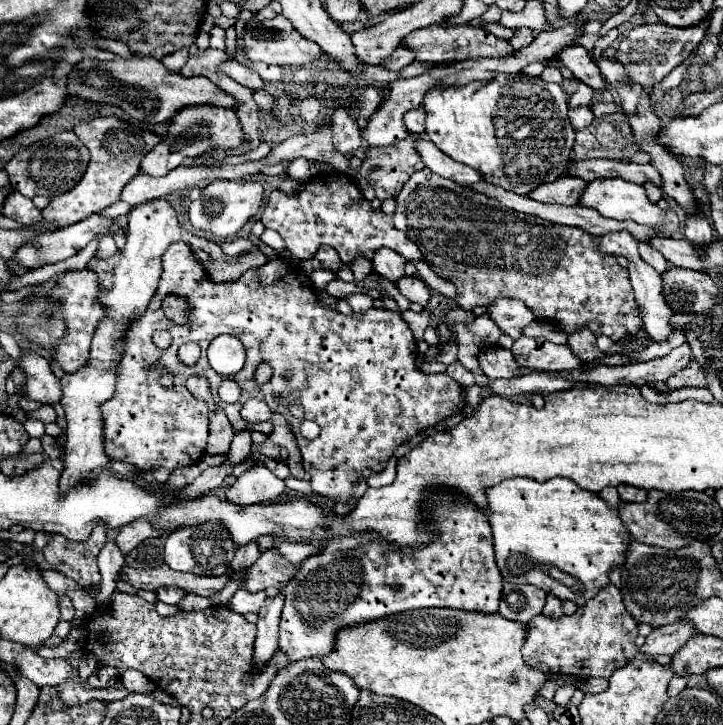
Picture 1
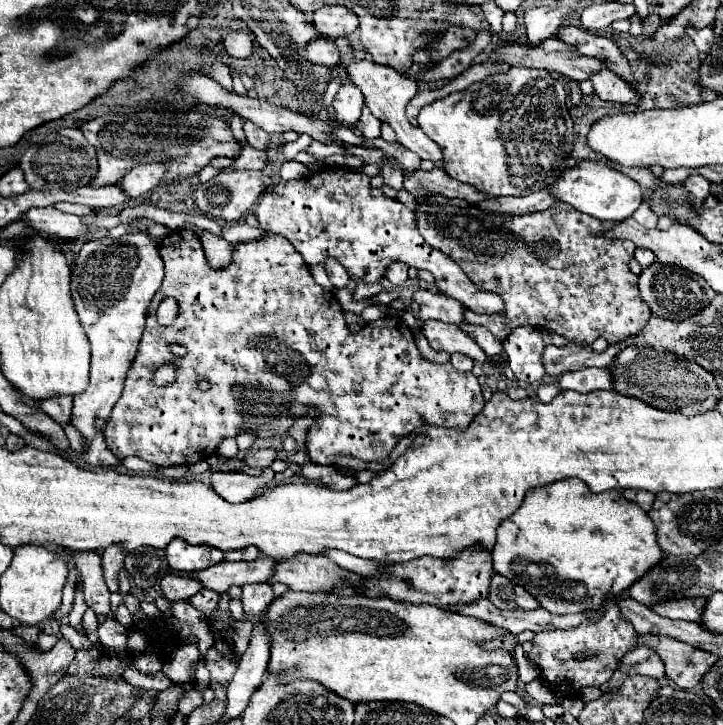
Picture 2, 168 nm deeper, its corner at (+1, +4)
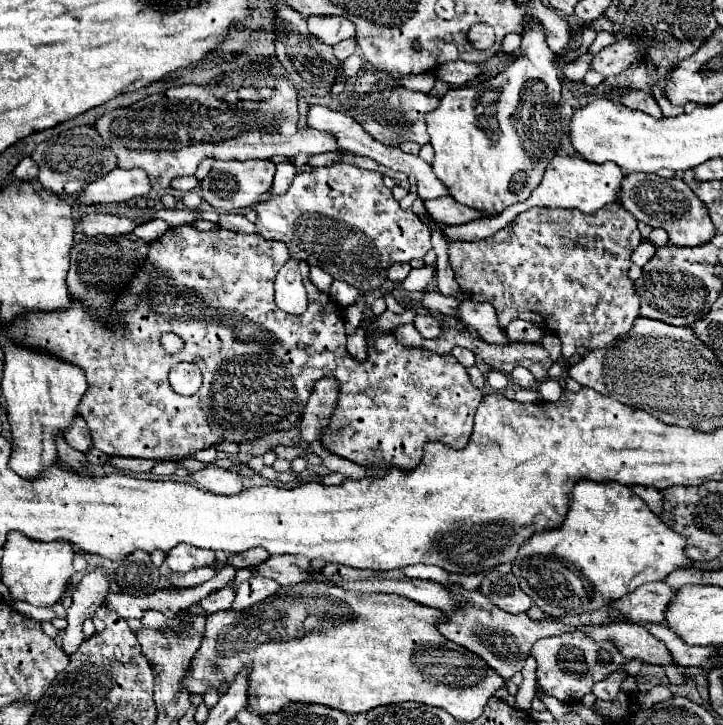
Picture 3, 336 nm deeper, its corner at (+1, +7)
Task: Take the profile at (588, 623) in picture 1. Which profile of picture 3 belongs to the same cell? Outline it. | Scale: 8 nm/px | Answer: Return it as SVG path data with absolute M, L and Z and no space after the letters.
M572 630L572 632L564 632L560 636L542 638L532 646L530 654L534 656L534 660L538 664L538 670L536 670L538 684L546 690L548 696L558 698L560 702L580 700L584 694L588 694L592 690L594 682L604 680L608 674L616 672L616 668L626 666L630 670L630 662L620 654L620 650L616 648L614 642L610 642L610 640L596 642L582 630Z

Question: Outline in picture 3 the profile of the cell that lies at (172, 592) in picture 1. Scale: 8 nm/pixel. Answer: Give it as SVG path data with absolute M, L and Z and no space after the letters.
M198 568L198 570L192 570L192 572L186 572L186 574L176 574L172 572L170 574L170 586L174 588L192 588L192 586L198 586L198 584L204 584L206 580L210 580L212 576L216 574L214 568Z

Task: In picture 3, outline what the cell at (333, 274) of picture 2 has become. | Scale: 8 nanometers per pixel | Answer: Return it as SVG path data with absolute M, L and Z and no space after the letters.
M334 280L332 286L330 286L330 292L328 292L340 306L348 306L348 304L354 304L356 298L360 296L360 292L356 288L352 288L348 282L342 282L342 280Z

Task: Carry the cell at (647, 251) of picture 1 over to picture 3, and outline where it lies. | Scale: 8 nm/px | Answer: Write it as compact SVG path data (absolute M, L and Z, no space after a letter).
M640 242L632 254L632 262L638 266L644 266L654 256L654 252L656 252L656 246L652 242Z

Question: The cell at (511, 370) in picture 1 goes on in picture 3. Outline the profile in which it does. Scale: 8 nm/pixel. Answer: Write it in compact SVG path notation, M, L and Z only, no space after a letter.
M416 316L414 326L424 338L436 338L442 332L442 324L434 316Z

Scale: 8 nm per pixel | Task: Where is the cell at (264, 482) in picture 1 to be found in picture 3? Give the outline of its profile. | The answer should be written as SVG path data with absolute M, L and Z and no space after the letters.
M208 466L202 470L196 470L192 474L194 484L214 492L214 494L238 494L242 492L244 484L242 484L242 474L226 470L226 468L218 468L218 466Z

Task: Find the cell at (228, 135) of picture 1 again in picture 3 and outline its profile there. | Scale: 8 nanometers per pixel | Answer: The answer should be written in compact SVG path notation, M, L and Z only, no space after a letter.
M114 168L100 180L94 180L80 192L78 202L80 206L90 204L116 204L116 202L128 202L138 196L148 196L150 192L150 180L144 170L122 170Z

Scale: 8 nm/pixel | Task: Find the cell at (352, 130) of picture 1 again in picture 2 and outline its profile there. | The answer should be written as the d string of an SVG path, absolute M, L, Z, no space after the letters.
M346 83L334 97L332 107L338 113L338 123L356 125L360 119L360 111L364 107L364 95L354 83Z

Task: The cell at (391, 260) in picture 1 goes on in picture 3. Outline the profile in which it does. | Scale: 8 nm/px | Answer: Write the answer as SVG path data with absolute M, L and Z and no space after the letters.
M400 262L400 264L394 264L390 270L388 270L388 280L390 282L402 282L406 276L408 276L408 272L412 270L412 266L408 264L408 262Z

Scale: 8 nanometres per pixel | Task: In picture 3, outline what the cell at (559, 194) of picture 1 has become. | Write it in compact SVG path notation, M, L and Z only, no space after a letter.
M452 196L428 200L428 202L424 202L424 206L426 206L426 212L442 226L456 226L456 224L464 224L464 222L484 216L480 210L460 204Z

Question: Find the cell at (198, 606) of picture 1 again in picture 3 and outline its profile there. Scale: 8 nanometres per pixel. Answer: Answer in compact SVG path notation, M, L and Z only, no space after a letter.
M226 586L222 590L216 590L212 592L210 596L202 598L198 604L204 612L212 614L212 612L220 612L220 610L228 610L232 606L232 600L234 600L234 588L232 586Z

